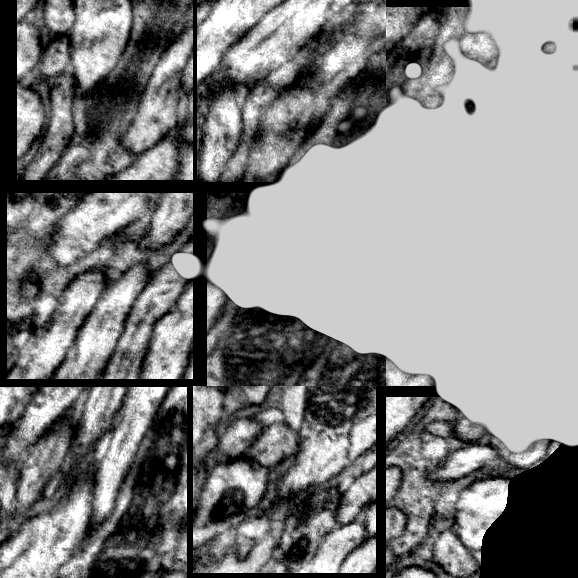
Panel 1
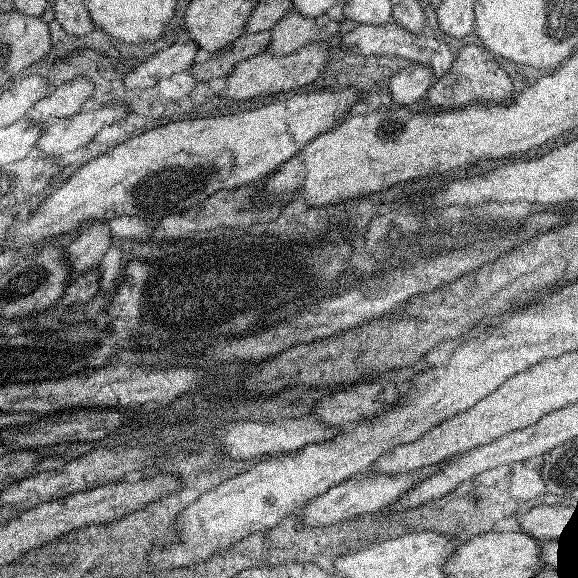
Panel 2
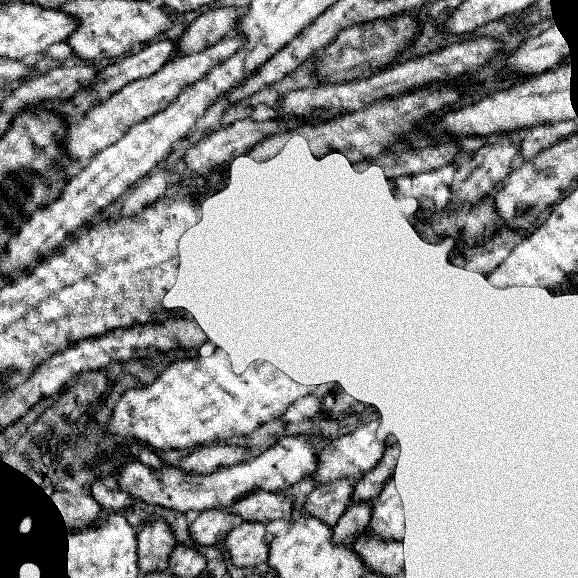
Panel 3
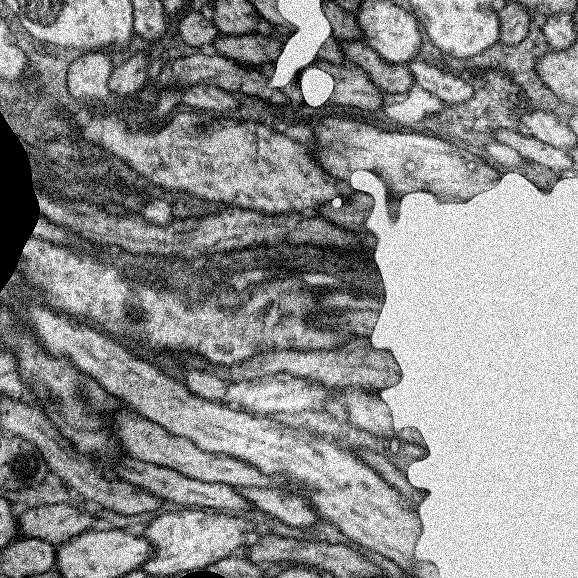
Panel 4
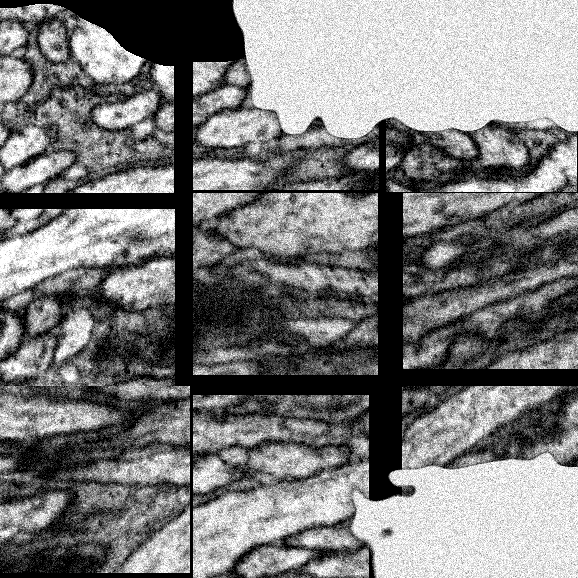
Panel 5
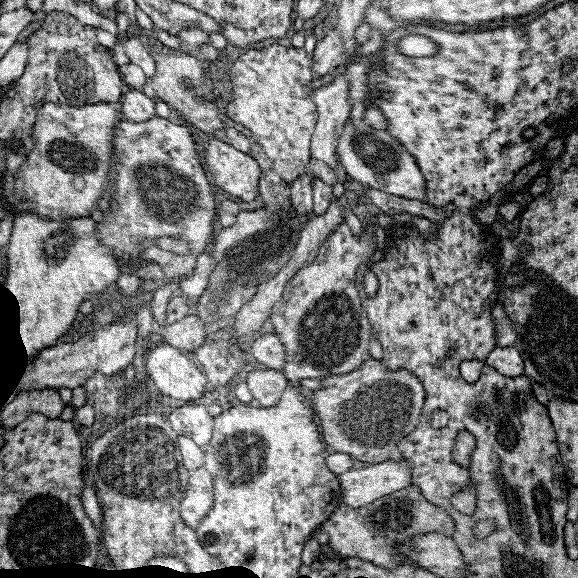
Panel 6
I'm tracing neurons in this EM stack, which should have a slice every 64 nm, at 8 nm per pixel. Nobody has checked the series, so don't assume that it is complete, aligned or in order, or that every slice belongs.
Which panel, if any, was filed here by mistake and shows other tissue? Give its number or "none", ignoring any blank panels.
6

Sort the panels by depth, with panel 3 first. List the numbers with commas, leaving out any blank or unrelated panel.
3, 4, 5, 2, 1

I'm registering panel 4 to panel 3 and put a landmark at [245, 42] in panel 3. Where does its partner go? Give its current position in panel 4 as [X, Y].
[336, 492]

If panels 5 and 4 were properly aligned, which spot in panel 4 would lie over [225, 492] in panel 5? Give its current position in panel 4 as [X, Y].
[317, 425]

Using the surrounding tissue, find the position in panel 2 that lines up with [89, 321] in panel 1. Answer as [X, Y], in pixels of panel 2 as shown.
[148, 469]

